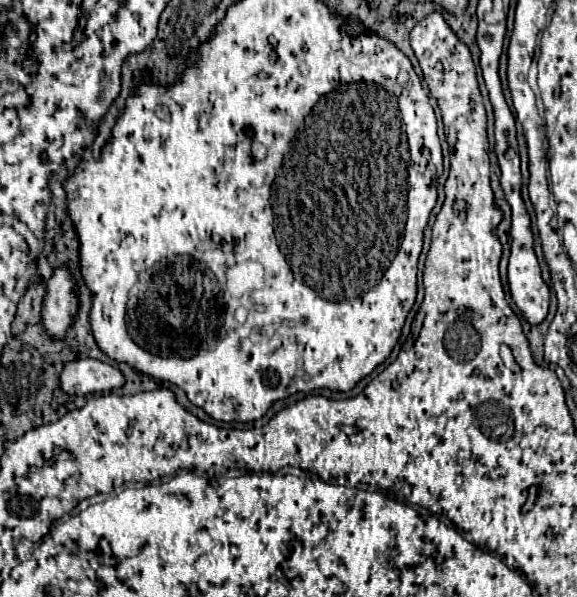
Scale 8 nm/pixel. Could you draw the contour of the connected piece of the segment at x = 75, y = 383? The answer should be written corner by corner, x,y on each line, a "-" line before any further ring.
79,359
65,365
61,373
61,389
69,395
87,395
111,391
125,385
123,373
97,359

